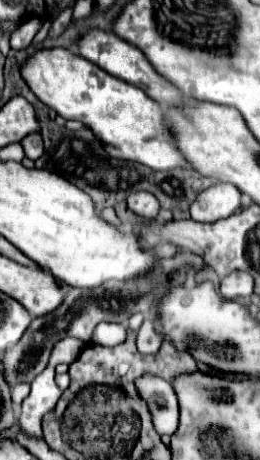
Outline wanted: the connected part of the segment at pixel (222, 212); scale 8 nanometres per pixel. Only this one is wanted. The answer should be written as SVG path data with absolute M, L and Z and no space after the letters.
M216 183L198 193L190 205L190 215L194 221L218 221L234 215L242 205L242 193L230 183Z

